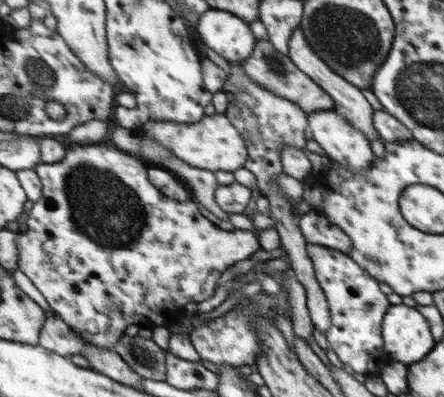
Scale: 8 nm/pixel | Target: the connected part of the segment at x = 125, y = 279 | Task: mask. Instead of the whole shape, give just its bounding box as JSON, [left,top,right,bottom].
[18,144,262,348]

